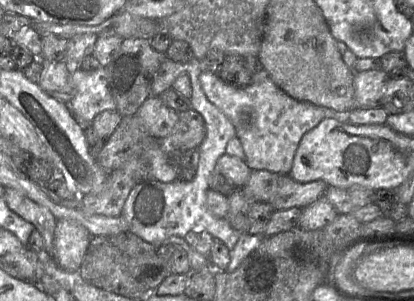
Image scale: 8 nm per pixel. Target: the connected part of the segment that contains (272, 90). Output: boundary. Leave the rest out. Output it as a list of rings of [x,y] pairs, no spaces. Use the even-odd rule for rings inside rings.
[[[202,72],[199,81],[207,99],[233,124],[245,153],[244,162],[252,171],[289,175],[302,137],[324,119],[324,107],[294,100],[269,77],[243,88],[228,86],[211,72]]]

